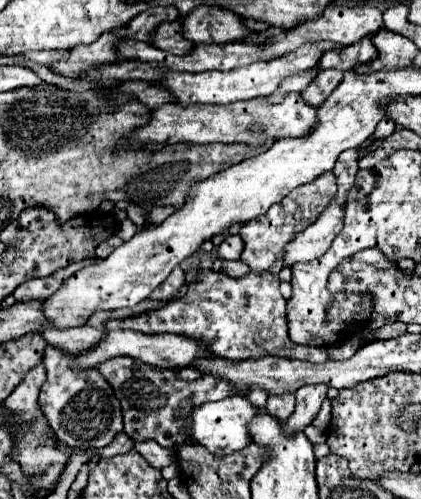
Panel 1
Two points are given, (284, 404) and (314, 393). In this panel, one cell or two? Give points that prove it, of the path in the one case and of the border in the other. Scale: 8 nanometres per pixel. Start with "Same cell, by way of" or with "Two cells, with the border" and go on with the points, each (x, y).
Two cells, with the border (283, 421), (288, 420), (288, 418), (290, 418), (290, 416), (292, 416), (292, 414), (295, 412), (295, 393)

